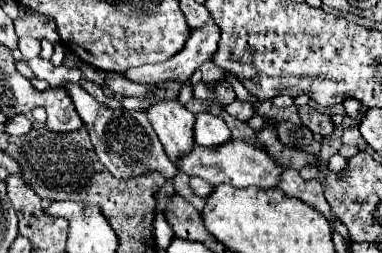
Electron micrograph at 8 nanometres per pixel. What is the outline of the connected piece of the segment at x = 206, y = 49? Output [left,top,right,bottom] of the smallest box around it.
[122,18,220,84]

